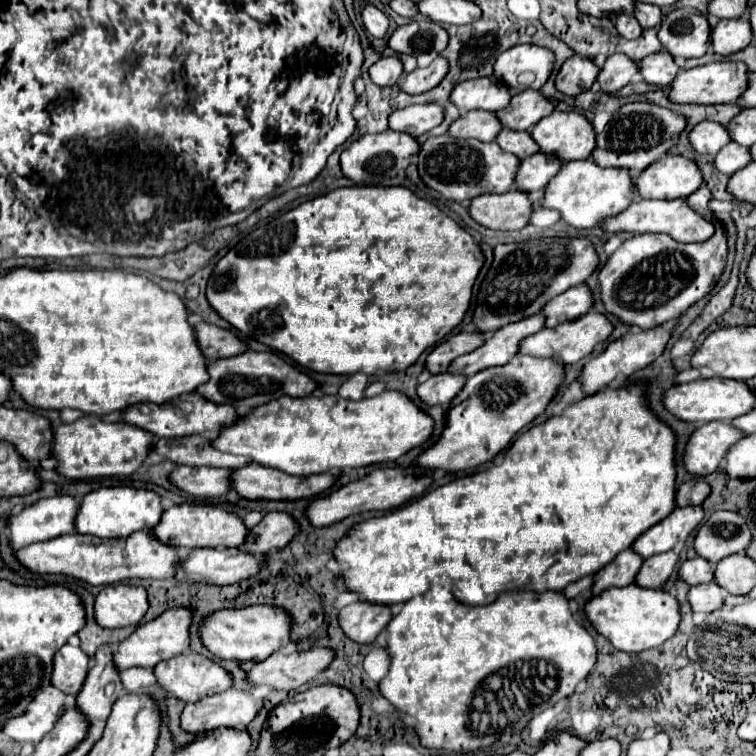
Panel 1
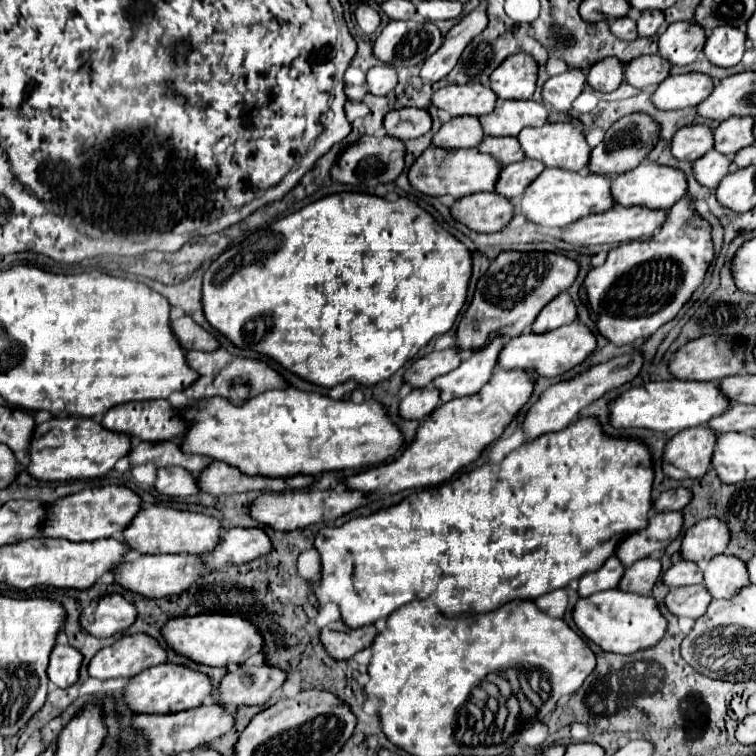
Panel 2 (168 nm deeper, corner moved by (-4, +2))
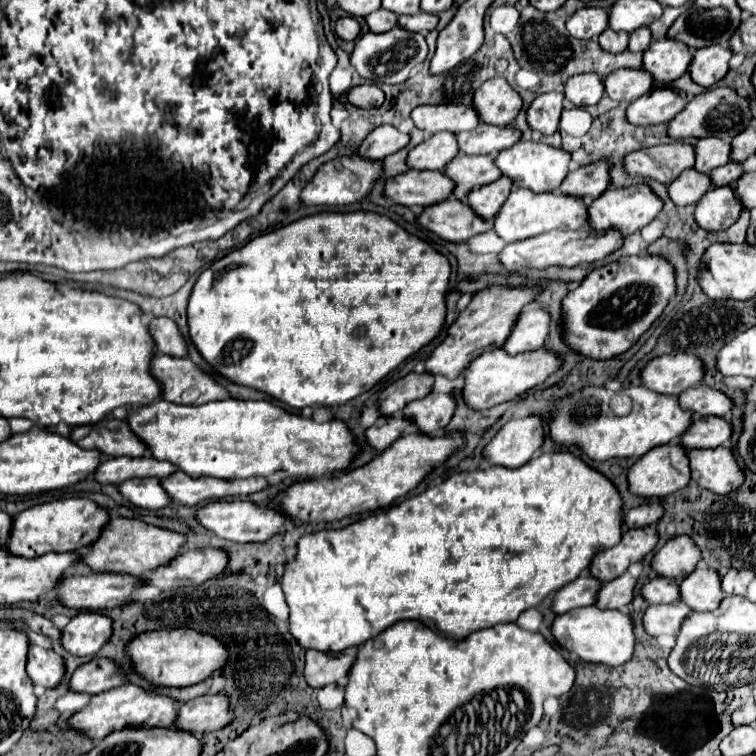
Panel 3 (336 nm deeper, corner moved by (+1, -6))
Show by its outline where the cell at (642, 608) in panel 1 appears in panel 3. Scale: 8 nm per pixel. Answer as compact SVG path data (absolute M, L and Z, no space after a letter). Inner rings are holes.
M596 605L572 609L564 615L558 615L552 623L552 635L564 649L568 649L570 653L576 653L582 661L588 661L588 663L624 665L626 661L632 659L636 649L632 617L618 609L598 609Z

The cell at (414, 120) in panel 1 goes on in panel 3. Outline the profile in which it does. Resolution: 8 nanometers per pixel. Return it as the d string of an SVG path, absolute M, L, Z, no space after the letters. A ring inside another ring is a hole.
M380 125L364 139L358 153L368 159L384 159L386 155L392 155L406 147L408 141L410 135L398 131L394 125Z

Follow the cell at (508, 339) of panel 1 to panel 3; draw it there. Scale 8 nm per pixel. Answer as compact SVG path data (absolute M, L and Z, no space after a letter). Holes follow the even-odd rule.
M432 391L426 397L416 399L414 403L408 403L402 409L406 417L416 419L420 431L424 433L440 433L454 417L454 411L456 411L454 391L448 391L448 393Z

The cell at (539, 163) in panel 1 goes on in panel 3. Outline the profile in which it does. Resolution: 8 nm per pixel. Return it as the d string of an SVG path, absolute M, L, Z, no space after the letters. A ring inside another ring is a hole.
M502 175L498 181L474 189L468 195L468 203L480 217L494 219L496 211L500 211L500 207L508 199L510 191L512 191L512 179L506 179L506 175Z

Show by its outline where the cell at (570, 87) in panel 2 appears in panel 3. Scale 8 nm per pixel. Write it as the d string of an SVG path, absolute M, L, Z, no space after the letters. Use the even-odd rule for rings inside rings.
M542 93L528 107L528 123L532 129L538 129L542 135L552 135L558 131L560 113L562 113L562 93Z

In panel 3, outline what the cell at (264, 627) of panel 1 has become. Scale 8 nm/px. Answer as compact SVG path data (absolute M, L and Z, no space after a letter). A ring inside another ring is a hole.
M158 629L136 635L128 643L128 657L136 669L154 685L188 687L204 681L216 669L222 669L228 663L228 647L212 635L204 635L194 629Z

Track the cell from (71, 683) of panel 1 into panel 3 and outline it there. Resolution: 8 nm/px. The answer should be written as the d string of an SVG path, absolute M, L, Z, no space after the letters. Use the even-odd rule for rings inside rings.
M36 645L30 647L26 669L28 669L28 675L34 681L34 685L42 685L46 689L58 687L66 673L66 665L60 655L56 655L54 651L40 649Z

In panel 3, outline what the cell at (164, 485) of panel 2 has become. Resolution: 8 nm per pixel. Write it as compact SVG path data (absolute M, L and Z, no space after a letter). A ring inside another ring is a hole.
M128 479L120 485L120 493L142 509L162 509L170 503L170 495L160 485L160 479Z

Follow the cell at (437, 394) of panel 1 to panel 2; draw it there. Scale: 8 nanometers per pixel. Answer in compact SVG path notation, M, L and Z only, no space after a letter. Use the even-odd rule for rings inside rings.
M435 387L425 389L413 389L401 403L399 403L399 415L403 419L423 419L427 417L435 407L439 405L439 393Z

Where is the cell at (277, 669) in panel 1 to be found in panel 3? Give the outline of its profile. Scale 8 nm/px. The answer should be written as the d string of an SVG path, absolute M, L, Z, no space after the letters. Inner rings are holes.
M222 693L200 695L188 703L182 703L176 719L176 727L192 733L208 733L232 723L234 713L230 697Z

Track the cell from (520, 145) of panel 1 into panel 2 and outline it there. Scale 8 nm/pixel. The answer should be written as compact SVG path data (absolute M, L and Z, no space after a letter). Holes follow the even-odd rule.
M485 137L479 143L477 151L485 153L485 155L491 155L491 157L497 157L497 161L503 167L511 165L511 163L517 163L517 161L523 159L523 151L517 145L515 137Z

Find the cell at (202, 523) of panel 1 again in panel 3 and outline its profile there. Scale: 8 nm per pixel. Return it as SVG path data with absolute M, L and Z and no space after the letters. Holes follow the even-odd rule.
M114 517L112 523L108 523L108 527L104 527L104 535L100 535L100 539L92 545L92 551L88 555L84 555L82 561L96 571L108 573L110 569L120 569L120 573L148 577L150 571L162 567L164 563L170 563L180 553L180 547L184 543L186 543L186 537L182 533L146 525L140 519Z

